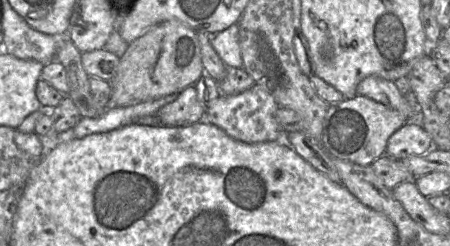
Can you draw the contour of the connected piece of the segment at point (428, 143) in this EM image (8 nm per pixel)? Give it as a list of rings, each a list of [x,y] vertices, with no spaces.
[[[406,122],[388,139],[386,153],[394,159],[426,154],[433,148],[432,138],[417,122]]]

